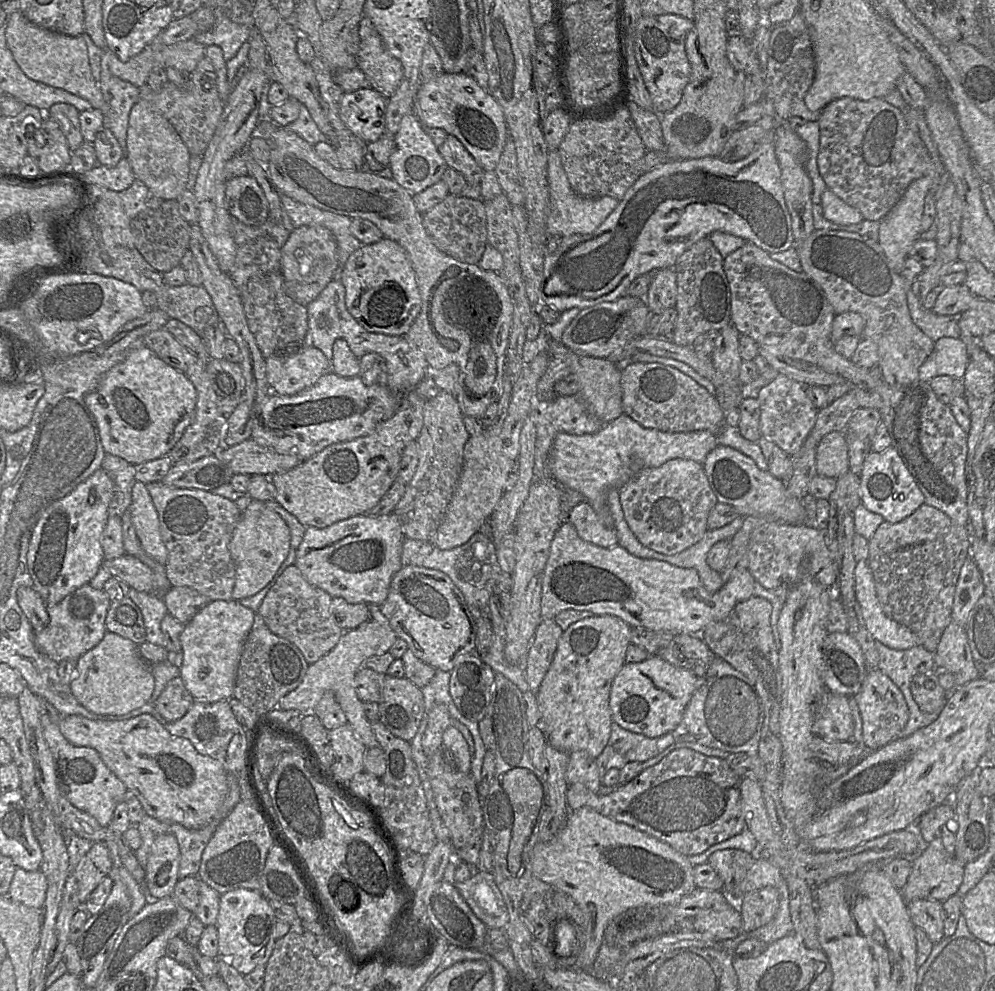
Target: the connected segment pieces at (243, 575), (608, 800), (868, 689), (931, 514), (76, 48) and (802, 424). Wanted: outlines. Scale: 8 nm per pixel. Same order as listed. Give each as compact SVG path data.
M253 500L242 512L229 543L229 552L236 568L235 585L232 600L241 600L256 595L274 578L278 569L286 560L290 550L290 533L282 517L269 508L266 502Z
M678 748L608 795L593 793L581 783L570 784L566 801L570 811L583 806L590 807L606 817L628 824L667 843L685 856L694 856L705 852L714 844L741 833L746 828L740 804L740 781L741 778L725 760L706 756L689 748Z
M868 670L864 682L855 695L863 721L863 746L876 751L899 738L909 719L909 709L900 689L881 670Z
M924 503L900 522L884 520L869 540L868 562L878 600L884 612L918 635L922 646L935 653L945 628L953 621L952 610L960 570L971 556L971 531L956 524L941 510Z
M16 11L8 23L6 38L15 60L29 78L85 98L93 108L101 110L104 115L108 113L108 104L104 100L99 82L91 72L83 35L69 36L42 28L29 21L20 11Z
M779 374L773 381L761 388L756 398L760 405L760 434L775 443L788 455L796 454L813 429L818 409L805 392L805 386Z

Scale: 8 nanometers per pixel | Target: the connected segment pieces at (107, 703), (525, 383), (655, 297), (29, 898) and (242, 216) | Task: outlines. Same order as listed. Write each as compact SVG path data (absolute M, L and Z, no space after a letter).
M106 632L102 641L78 659L70 689L89 712L102 716L122 716L148 704L154 690L152 669L140 655L139 645L117 634Z
M547 352L538 354L531 362L524 363L513 385L512 397L504 419L497 419L489 427L483 428L477 436L472 436L465 444L462 471L448 505L444 519L436 531L433 545L441 550L450 550L467 543L489 520L493 510L505 492L505 483L513 463L520 451L521 429L529 417L533 402L537 397L537 384L550 361Z
M674 268L658 270L645 297L651 313L660 313L675 308L677 299L677 276Z
M17 868L10 884L8 896L27 907L42 909L47 891L47 880L43 872Z
M250 175L226 180L226 201L230 215L247 226L259 226L267 220L268 201Z

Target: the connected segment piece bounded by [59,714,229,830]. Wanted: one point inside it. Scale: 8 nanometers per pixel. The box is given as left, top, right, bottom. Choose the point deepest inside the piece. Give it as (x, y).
(174, 783)

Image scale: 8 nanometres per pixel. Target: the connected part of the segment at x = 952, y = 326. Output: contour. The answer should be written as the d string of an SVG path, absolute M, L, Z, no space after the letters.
M909 290L907 304L912 321L933 342L942 337L962 337L956 317L938 315L932 310L925 309L923 303Z

